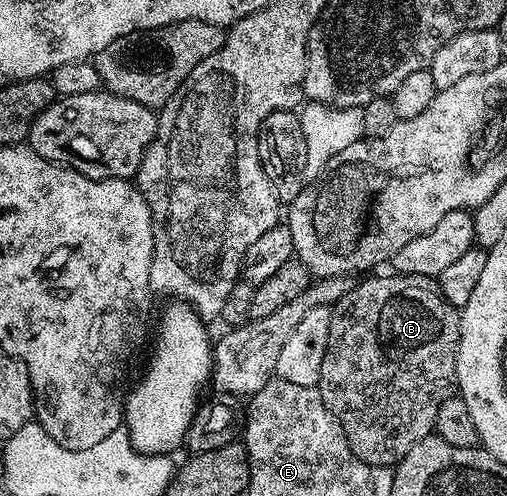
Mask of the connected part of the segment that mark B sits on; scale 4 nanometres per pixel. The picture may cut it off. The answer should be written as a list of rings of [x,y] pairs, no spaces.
[[[401,273],[401,274],[398,274],[398,275],[390,275],[390,276],[391,276],[391,277],[371,277],[371,276],[368,276],[368,277],[367,277],[367,278],[366,278],[366,279],[363,279],[363,280],[367,280],[367,279],[368,279],[368,281],[363,281],[363,282],[361,282],[361,283],[360,283],[360,285],[359,285],[359,282],[358,282],[358,284],[356,284],[356,285],[355,285],[355,286],[354,286],[354,287],[352,287],[352,289],[350,289],[350,290],[349,290],[349,292],[348,292],[348,293],[347,293],[347,294],[346,294],[346,295],[344,295],[344,296],[343,296],[343,298],[341,298],[341,300],[340,300],[340,301],[336,301],[336,302],[334,302],[334,305],[333,305],[333,308],[332,308],[332,309],[331,309],[331,326],[330,326],[330,327],[329,327],[329,347],[328,347],[328,348],[327,348],[327,350],[326,350],[326,351],[325,351],[325,359],[324,359],[324,360],[323,360],[323,362],[322,362],[322,363],[321,363],[321,375],[320,375],[320,376],[319,376],[319,383],[318,383],[318,386],[317,386],[317,388],[318,388],[318,391],[319,391],[319,394],[320,394],[320,395],[321,395],[321,399],[322,399],[322,400],[323,400],[323,402],[324,402],[324,403],[325,403],[325,407],[326,407],[326,408],[327,408],[327,410],[329,410],[329,411],[330,411],[330,412],[331,412],[331,415],[332,415],[332,417],[334,417],[334,419],[335,419],[335,421],[336,421],[336,422],[337,422],[337,423],[338,423],[338,425],[339,425],[339,426],[340,426],[340,427],[341,427],[341,431],[342,431],[342,432],[343,432],[343,434],[344,434],[344,435],[345,435],[345,439],[346,439],[346,440],[347,440],[347,442],[348,442],[348,443],[349,443],[349,447],[353,447],[353,453],[354,453],[354,454],[355,454],[355,455],[357,455],[357,457],[358,457],[358,458],[359,458],[359,459],[361,459],[361,461],[362,461],[362,462],[365,462],[365,463],[366,463],[366,465],[369,465],[369,466],[371,466],[371,467],[372,467],[372,468],[374,468],[374,467],[393,467],[393,466],[395,466],[395,465],[397,465],[397,464],[398,464],[398,463],[399,463],[399,461],[400,461],[400,459],[402,459],[402,458],[404,458],[404,457],[405,457],[405,455],[409,455],[409,451],[413,451],[413,447],[414,447],[414,446],[415,446],[415,445],[416,445],[416,444],[417,444],[417,443],[421,443],[421,439],[425,439],[425,438],[426,438],[426,437],[429,437],[429,436],[432,436],[432,433],[433,433],[433,430],[434,430],[434,428],[435,428],[435,420],[436,420],[436,419],[437,419],[437,411],[438,411],[438,410],[439,410],[439,408],[440,408],[440,407],[441,407],[441,403],[445,403],[445,399],[449,399],[449,398],[450,398],[450,397],[451,397],[451,396],[453,396],[453,390],[454,390],[454,389],[455,389],[455,388],[456,388],[456,385],[457,385],[457,382],[456,382],[456,380],[455,380],[455,372],[456,372],[456,371],[457,371],[457,351],[458,351],[458,350],[459,350],[459,319],[460,319],[460,316],[461,316],[461,313],[460,313],[460,310],[457,310],[457,309],[454,309],[454,308],[453,308],[453,307],[452,307],[452,305],[451,305],[451,304],[449,304],[449,303],[448,303],[448,301],[447,301],[447,300],[446,300],[446,299],[444,299],[444,297],[443,297],[443,292],[441,292],[441,290],[439,290],[439,287],[438,287],[438,284],[437,284],[437,281],[436,281],[436,278],[434,278],[434,277],[418,277],[418,276],[417,276],[417,275],[405,275],[405,274],[404,274],[404,273]]]

